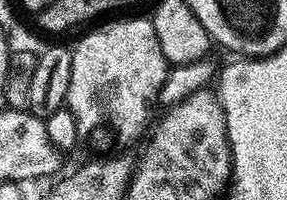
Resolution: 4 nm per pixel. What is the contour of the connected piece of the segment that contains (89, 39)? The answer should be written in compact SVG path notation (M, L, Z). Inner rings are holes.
M148 17L121 18L118 22L108 22L101 24L106 26L93 28L98 30L85 32L90 34L83 35L77 46L72 47L71 84L65 97L65 106L74 117L78 139L87 149L94 150L97 156L113 156L128 151L125 150L128 146L142 141L143 135L150 129L149 117L153 114L153 105L158 105L167 73L163 48L159 48L159 36L155 36L155 28Z

